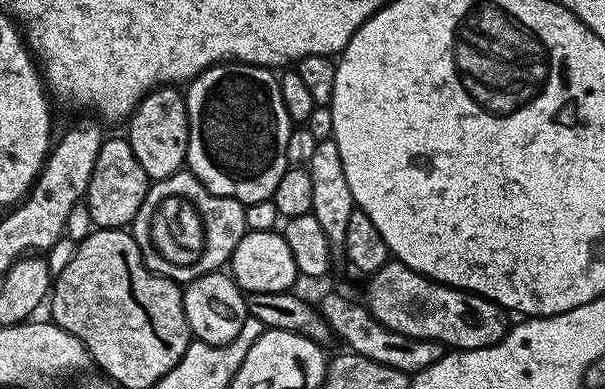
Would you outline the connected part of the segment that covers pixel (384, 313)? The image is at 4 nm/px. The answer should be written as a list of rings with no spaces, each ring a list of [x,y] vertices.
[[[385,263],[368,279],[369,288],[363,296],[364,302],[371,314],[395,333],[416,339],[433,339],[449,349],[474,351],[495,345],[510,329],[510,316],[497,303],[484,299],[474,291],[436,283],[402,263]]]

